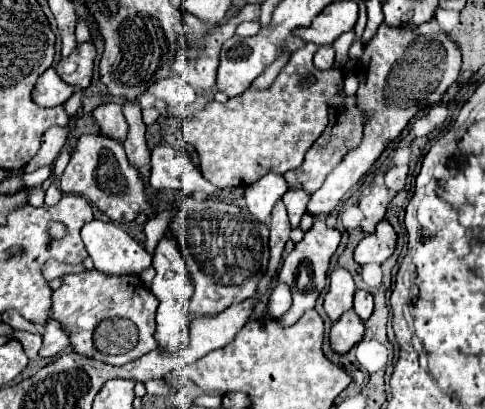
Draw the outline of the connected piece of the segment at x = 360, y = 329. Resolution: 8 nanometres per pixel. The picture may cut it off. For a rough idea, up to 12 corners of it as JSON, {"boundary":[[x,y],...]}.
{"boundary":[[348,310],[330,330],[330,346],[346,354],[364,336],[364,324]]}

